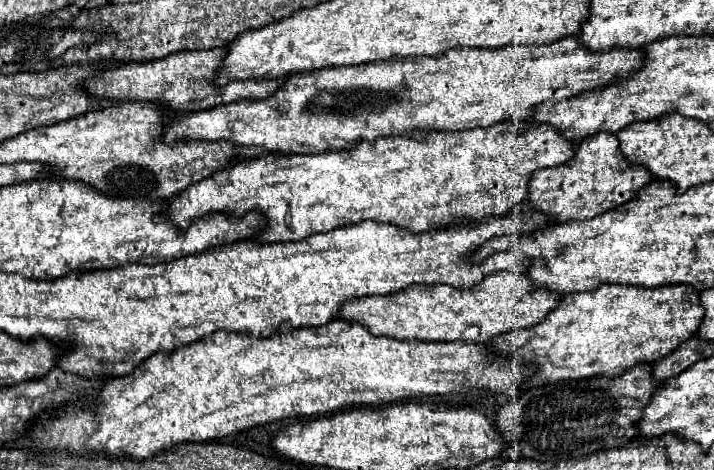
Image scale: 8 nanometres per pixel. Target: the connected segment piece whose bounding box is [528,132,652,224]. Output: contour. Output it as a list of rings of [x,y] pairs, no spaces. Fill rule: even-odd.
[[[598,132],[594,136],[584,138],[578,144],[574,156],[566,164],[534,172],[528,184],[528,202],[532,204],[534,210],[550,216],[550,224],[586,220],[632,200],[638,194],[638,190],[644,188],[650,180],[652,176],[646,168],[640,170],[630,168],[628,160],[618,148],[616,134]]]

